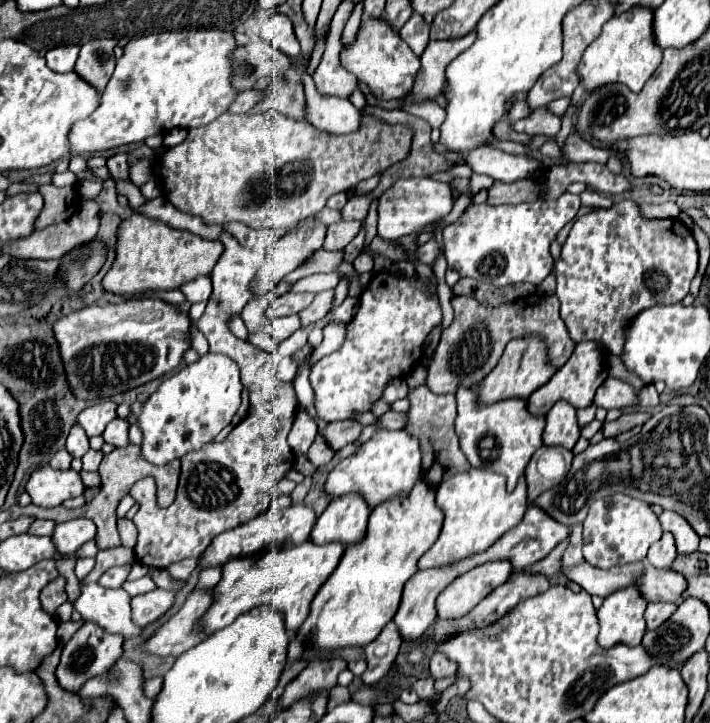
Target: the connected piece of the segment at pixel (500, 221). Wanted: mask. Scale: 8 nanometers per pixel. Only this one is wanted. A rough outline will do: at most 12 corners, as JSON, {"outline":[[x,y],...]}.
{"outline":[[579,196],[471,204],[443,230],[479,282],[541,284]]}

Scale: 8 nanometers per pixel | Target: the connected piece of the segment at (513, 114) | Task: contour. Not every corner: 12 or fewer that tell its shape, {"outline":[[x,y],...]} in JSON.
{"outline":[[525,94],[515,98],[507,114],[509,122],[525,118],[531,110],[525,102]]}

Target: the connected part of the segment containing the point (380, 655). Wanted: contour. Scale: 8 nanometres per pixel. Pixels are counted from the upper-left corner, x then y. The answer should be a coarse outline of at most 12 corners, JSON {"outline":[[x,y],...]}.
{"outline":[[389,622],[365,648],[365,684],[375,684],[397,658],[401,636]]}

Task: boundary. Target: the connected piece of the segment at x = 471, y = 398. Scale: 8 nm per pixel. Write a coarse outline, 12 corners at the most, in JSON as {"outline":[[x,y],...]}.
{"outline":[[457,390],[461,452],[511,492],[543,444],[521,398],[479,408]]}

